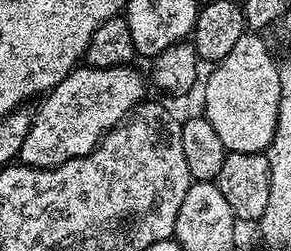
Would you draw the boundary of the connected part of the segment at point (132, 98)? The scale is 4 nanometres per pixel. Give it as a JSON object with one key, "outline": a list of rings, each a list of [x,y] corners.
{"outline":[[[76,67],[38,102],[39,110],[34,110],[18,160],[33,168],[52,169],[54,165],[92,153],[103,134],[123,124],[144,97],[143,77],[135,67]]]}

